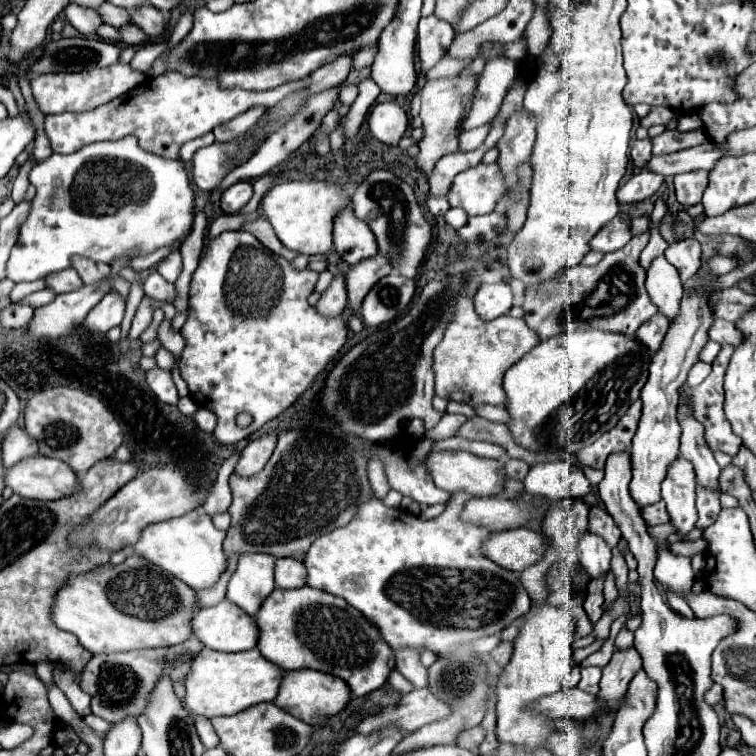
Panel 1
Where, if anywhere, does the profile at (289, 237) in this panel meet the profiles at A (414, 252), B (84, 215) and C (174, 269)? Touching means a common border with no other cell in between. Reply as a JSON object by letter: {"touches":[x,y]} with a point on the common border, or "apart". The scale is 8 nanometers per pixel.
{"A":{"touches":[350,199]},"B":"apart","C":"apart"}

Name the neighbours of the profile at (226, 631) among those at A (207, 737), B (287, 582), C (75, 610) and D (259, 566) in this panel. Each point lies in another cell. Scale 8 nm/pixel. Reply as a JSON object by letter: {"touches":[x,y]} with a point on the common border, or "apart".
{"A":"apart","B":"apart","C":{"touches":[191,621]},"D":{"touches":[240,607]}}

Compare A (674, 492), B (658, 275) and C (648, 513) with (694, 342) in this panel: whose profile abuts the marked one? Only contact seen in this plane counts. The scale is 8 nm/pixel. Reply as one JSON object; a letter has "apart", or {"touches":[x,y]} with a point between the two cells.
{"A":{"touches":[666,475]},"B":{"touches":[680,308]},"C":{"touches":[650,503]}}

